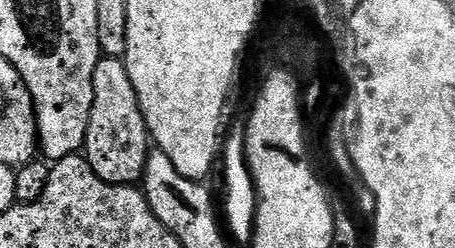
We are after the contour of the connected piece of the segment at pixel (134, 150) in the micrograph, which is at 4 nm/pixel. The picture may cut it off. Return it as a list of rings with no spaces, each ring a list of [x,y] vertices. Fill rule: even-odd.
[[[118,58],[102,59],[96,66],[96,74],[92,74],[92,90],[94,101],[84,149],[86,161],[104,182],[137,185],[146,173],[152,141],[125,63]]]

